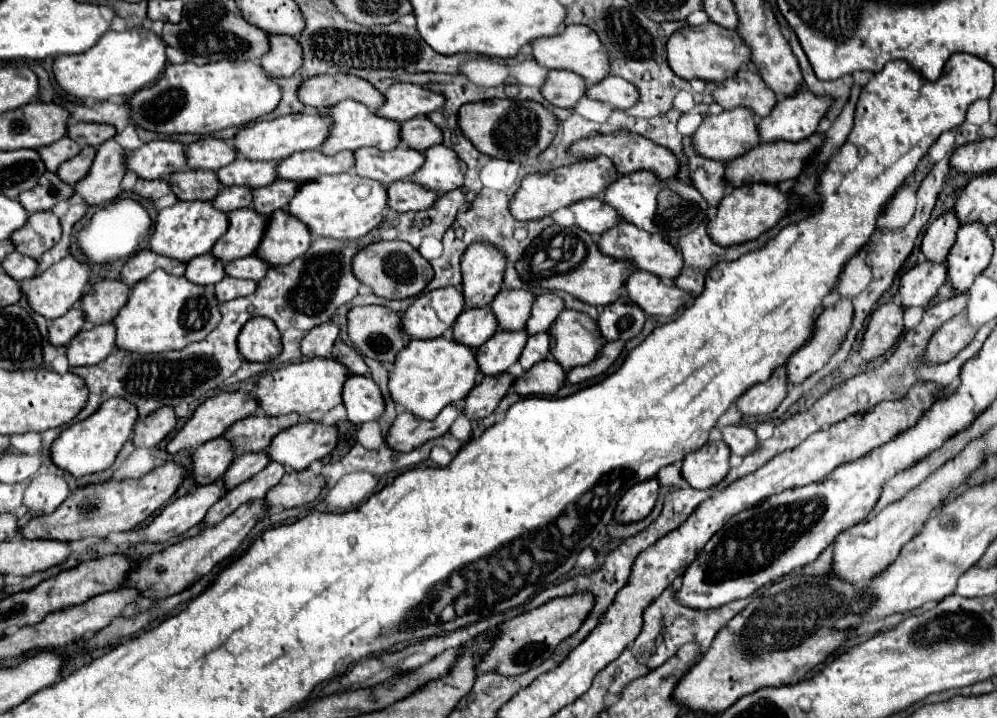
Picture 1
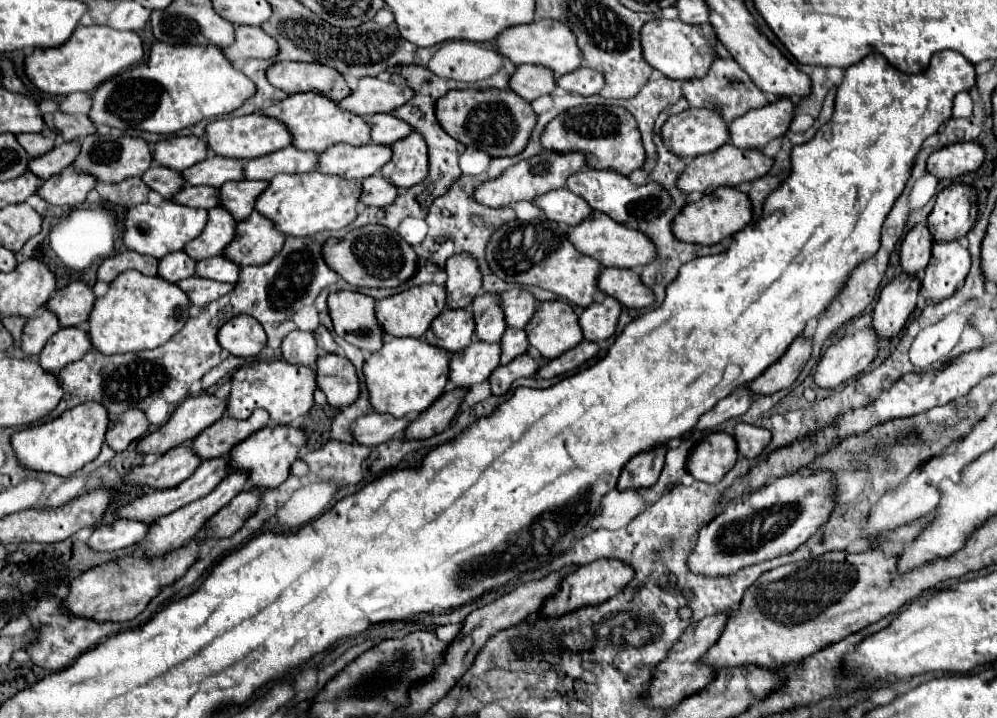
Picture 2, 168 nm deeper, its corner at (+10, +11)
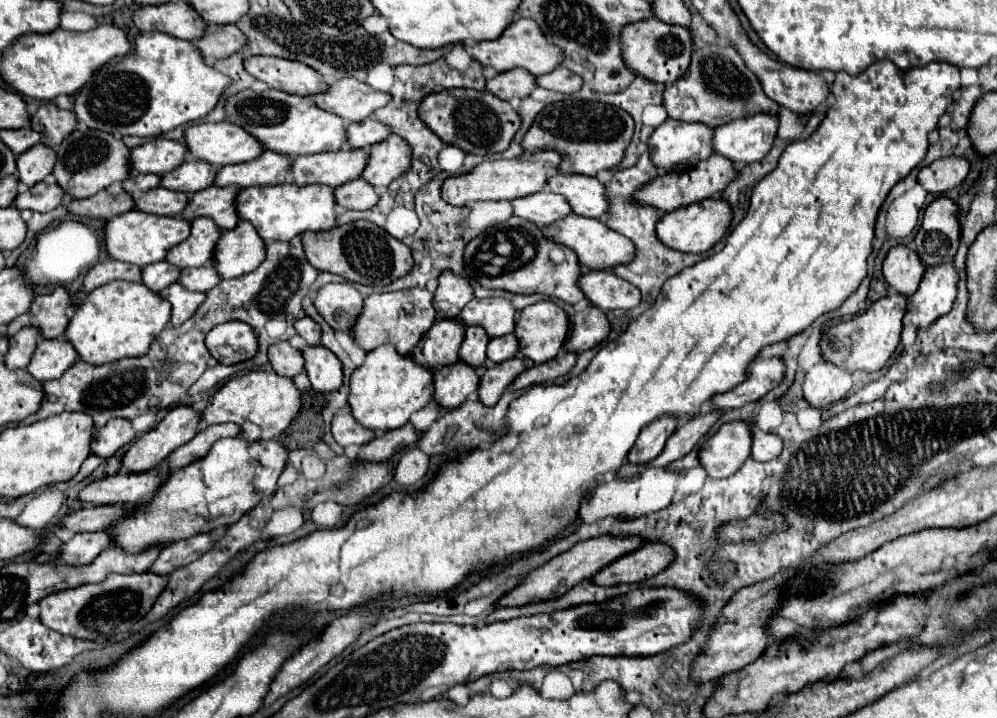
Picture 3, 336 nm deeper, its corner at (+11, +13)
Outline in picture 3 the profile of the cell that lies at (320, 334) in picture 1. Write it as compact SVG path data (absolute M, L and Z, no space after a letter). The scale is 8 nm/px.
M278 341L274 345L270 345L268 349L268 359L274 371L278 371L280 375L298 375L304 369L304 359L302 359L302 351L292 347L288 341Z

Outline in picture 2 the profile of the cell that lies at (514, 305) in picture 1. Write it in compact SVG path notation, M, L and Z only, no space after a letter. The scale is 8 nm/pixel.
M485 293L475 297L473 301L473 319L475 319L475 335L485 343L499 343L501 333L507 329L501 309L497 309L497 295Z

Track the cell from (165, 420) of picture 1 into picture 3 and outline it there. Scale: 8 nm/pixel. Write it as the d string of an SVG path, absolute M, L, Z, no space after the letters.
M112 419L100 431L96 431L96 435L92 439L92 453L108 459L118 449L132 443L134 437L136 437L136 431L132 427L132 421L128 421L128 419Z

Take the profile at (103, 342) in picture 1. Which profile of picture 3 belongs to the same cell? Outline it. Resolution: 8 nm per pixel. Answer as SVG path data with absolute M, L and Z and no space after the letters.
M40 339L28 371L34 379L48 381L60 377L76 359L78 355L72 351L72 343L68 343L68 339Z

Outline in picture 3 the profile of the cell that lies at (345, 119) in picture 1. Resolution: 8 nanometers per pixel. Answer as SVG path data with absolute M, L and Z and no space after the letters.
M268 89L262 95L254 91L240 91L228 97L226 121L244 127L248 133L258 137L266 149L282 155L310 155L320 151L338 151L348 143L346 123L338 115L320 111L312 97L300 97L276 89Z

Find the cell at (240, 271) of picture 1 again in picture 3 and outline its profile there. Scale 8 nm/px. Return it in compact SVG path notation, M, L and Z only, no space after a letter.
M204 265L198 269L188 267L182 269L178 283L182 283L190 291L210 291L212 287L216 287L216 283L220 283L220 275L216 275L216 267L212 265Z

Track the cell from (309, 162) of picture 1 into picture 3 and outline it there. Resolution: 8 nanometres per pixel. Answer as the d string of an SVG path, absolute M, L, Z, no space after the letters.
M264 151L252 161L222 167L214 183L218 187L238 185L242 189L252 185L278 185L284 183L290 175L288 163L292 163L292 159L284 159L284 155L272 155L272 151Z

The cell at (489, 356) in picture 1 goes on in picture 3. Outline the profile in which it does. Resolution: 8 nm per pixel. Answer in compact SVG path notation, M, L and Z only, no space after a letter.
M458 361L434 371L434 401L444 409L456 409L470 393L478 389L478 385L478 371L472 371L472 367L464 367L464 363Z

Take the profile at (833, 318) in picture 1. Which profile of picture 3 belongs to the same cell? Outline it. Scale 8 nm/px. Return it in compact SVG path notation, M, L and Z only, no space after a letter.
M756 359L748 369L748 379L736 385L732 391L714 395L714 405L722 411L742 407L752 401L760 401L768 391L778 387L784 379L784 359Z

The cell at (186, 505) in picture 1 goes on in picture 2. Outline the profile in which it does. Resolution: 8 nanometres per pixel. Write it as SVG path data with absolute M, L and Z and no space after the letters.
M113 521L111 525L97 525L87 545L93 551L117 551L135 545L147 531L149 525L141 525L141 521Z

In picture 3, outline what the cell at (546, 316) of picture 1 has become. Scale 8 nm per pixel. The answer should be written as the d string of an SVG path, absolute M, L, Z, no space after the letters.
M504 297L472 299L460 313L464 325L480 325L490 337L512 333L516 327L516 309Z

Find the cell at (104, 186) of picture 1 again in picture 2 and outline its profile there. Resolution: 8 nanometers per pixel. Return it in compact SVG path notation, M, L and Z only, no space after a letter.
M67 167L63 173L47 179L37 189L37 195L51 205L77 207L85 201L87 193L95 185L97 181L93 181L93 177L85 177L85 173L73 173L73 167Z

